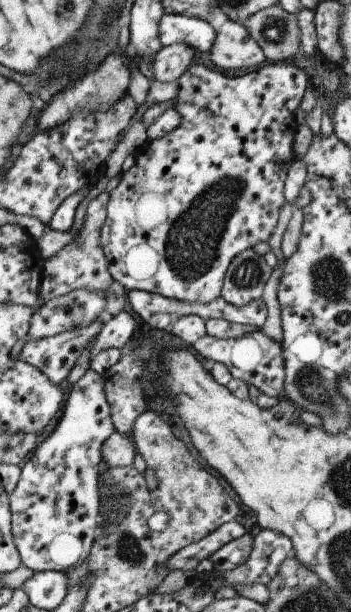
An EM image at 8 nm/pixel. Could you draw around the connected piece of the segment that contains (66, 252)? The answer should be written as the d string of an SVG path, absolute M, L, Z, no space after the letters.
M101 192L87 203L83 221L79 230L74 233L70 243L64 245L53 256L43 260L38 293L40 301L46 303L76 291L105 291L113 279L108 271L105 255L99 246L99 229L105 220L105 205L109 193Z

